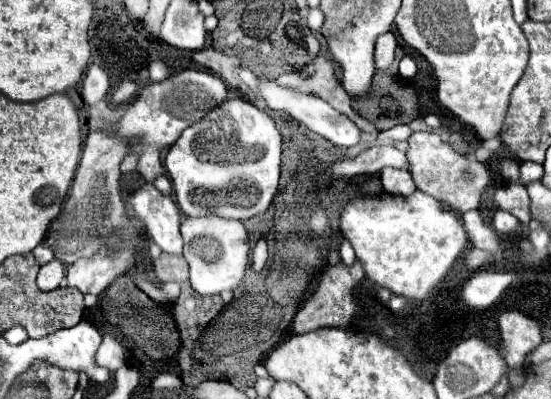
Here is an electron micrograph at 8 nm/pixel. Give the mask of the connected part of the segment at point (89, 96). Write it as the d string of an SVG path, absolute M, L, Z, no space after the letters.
M90 65L86 75L84 75L84 81L82 81L82 89L80 89L80 95L84 99L86 105L96 105L98 101L102 101L106 97L110 89L110 79L106 75L106 71L98 65Z

